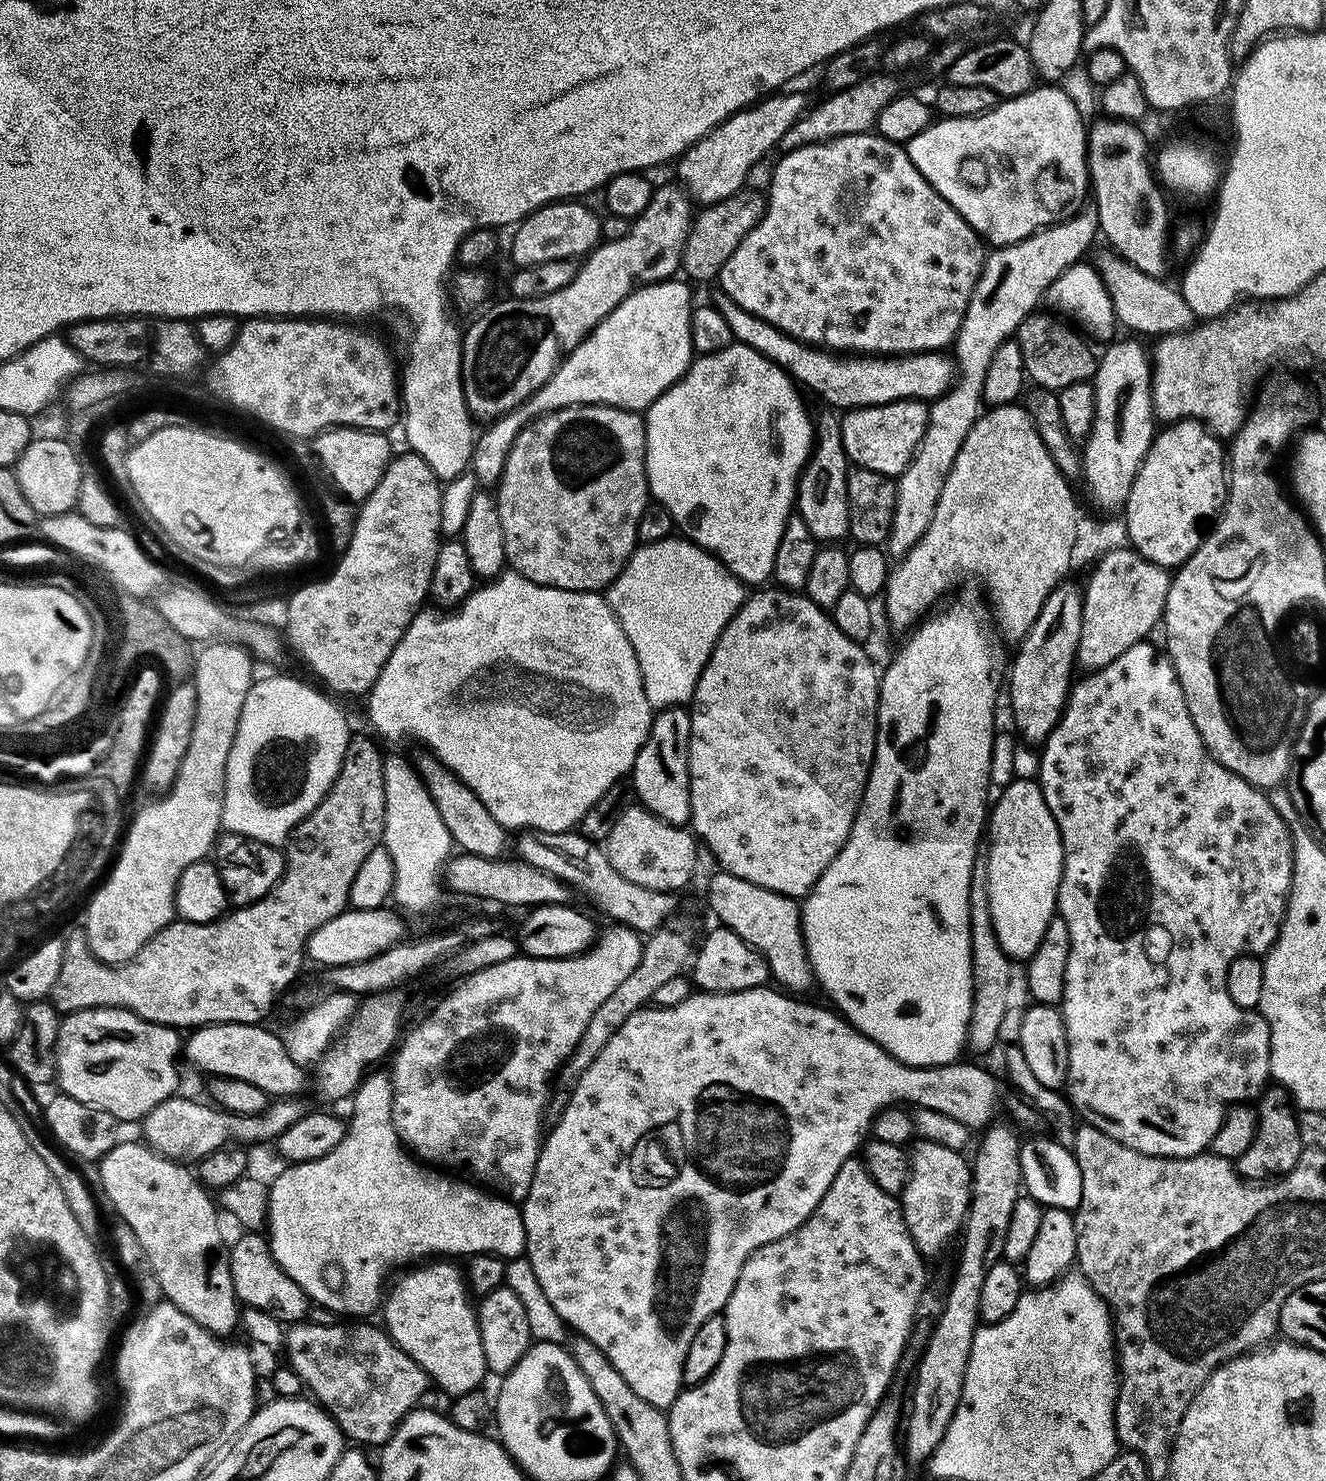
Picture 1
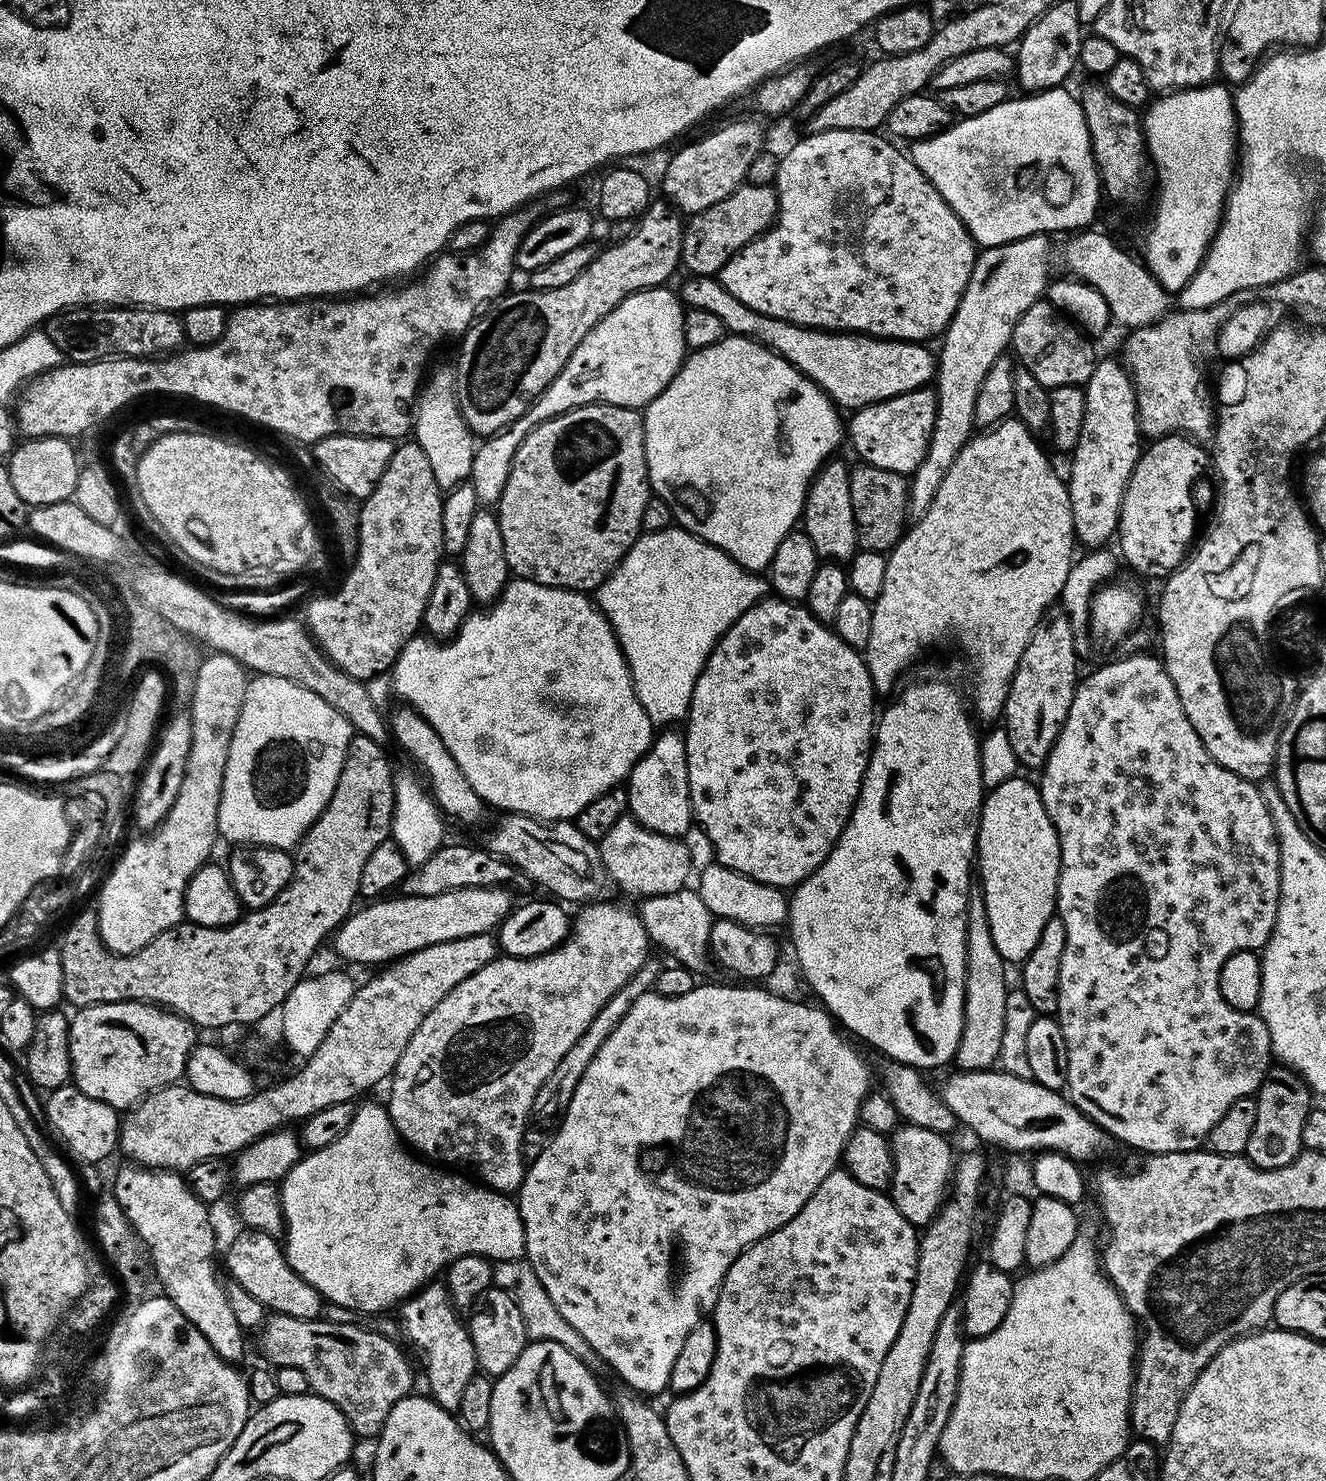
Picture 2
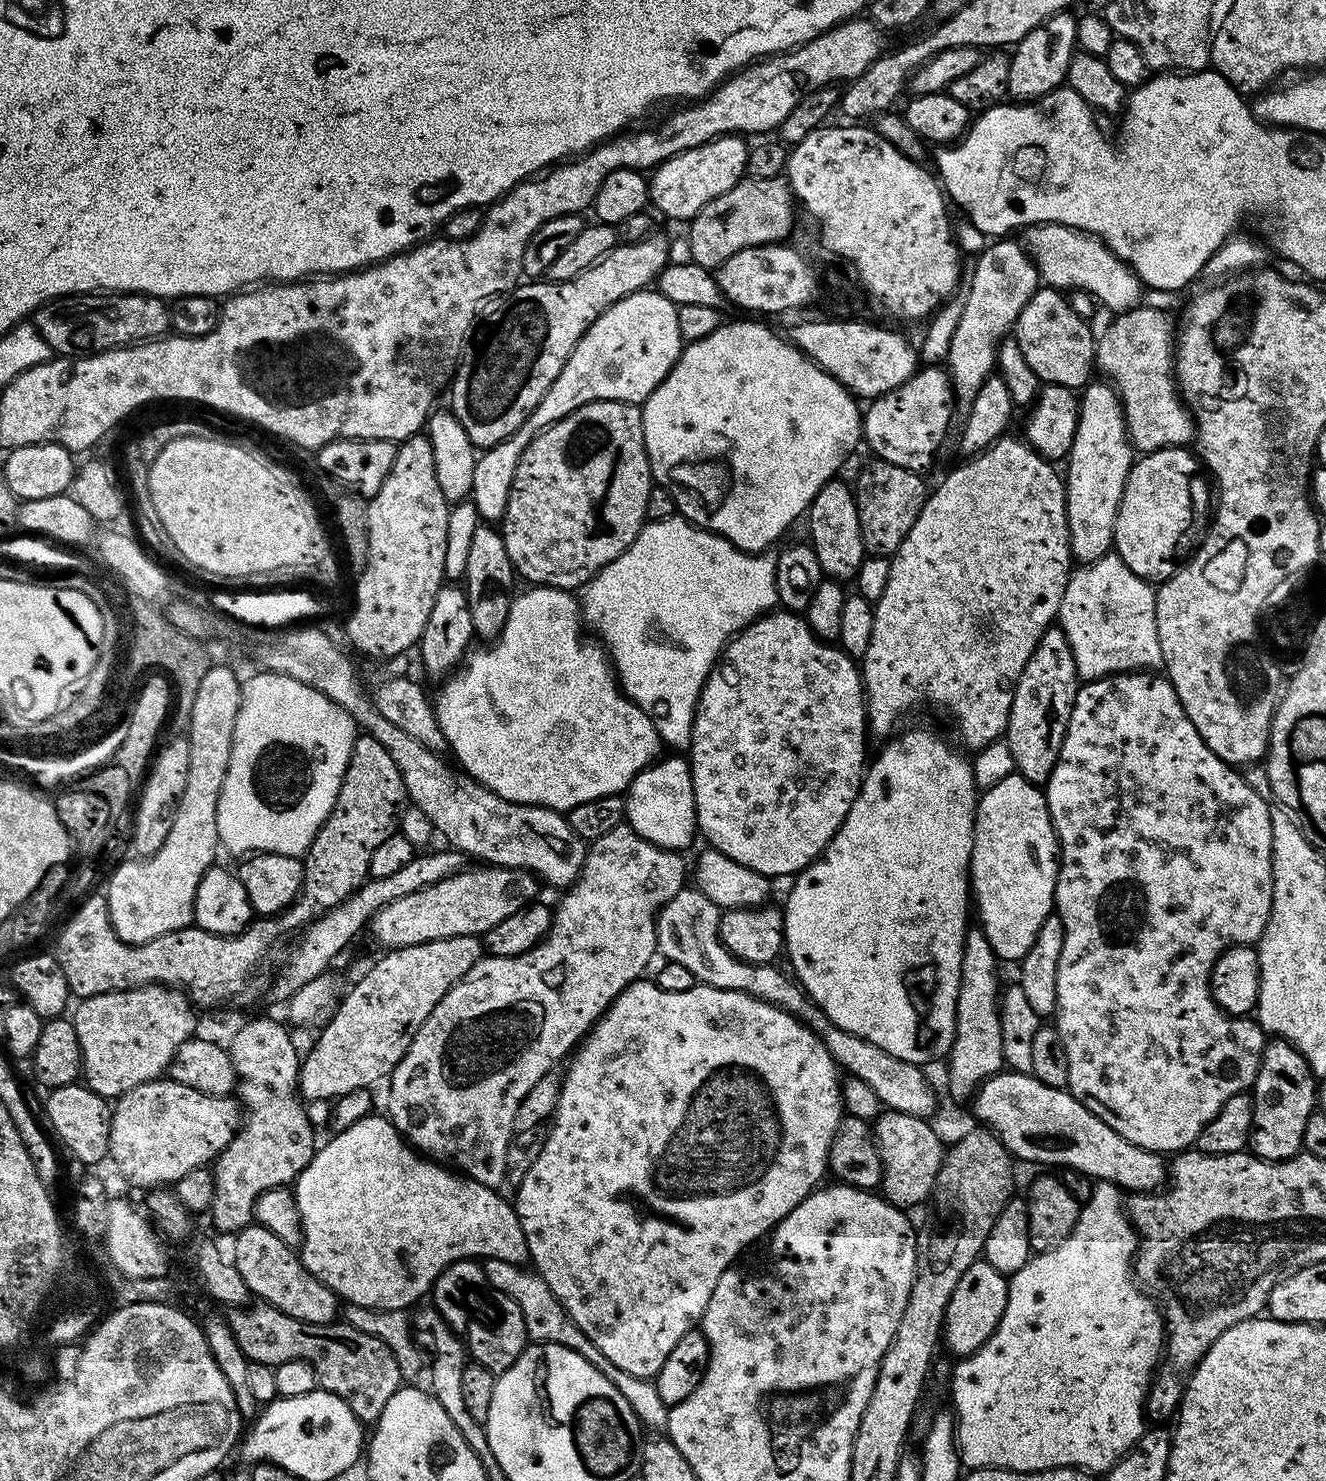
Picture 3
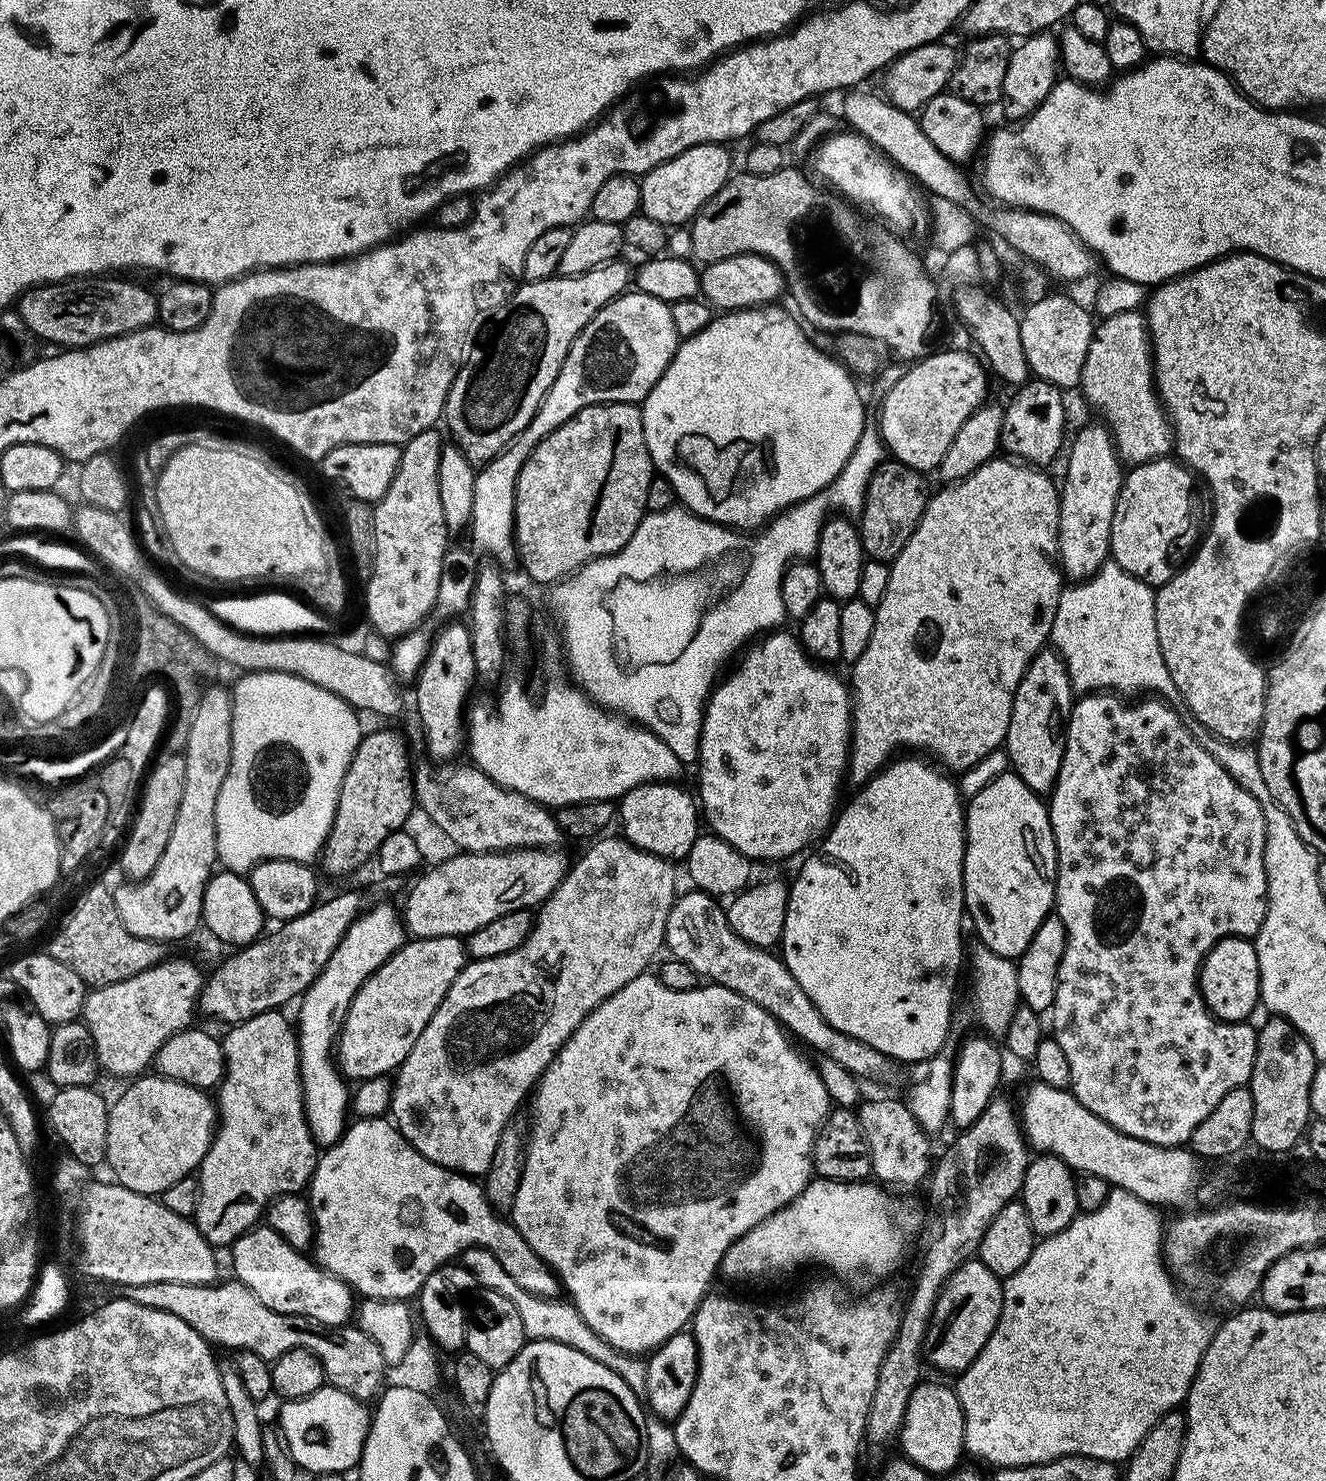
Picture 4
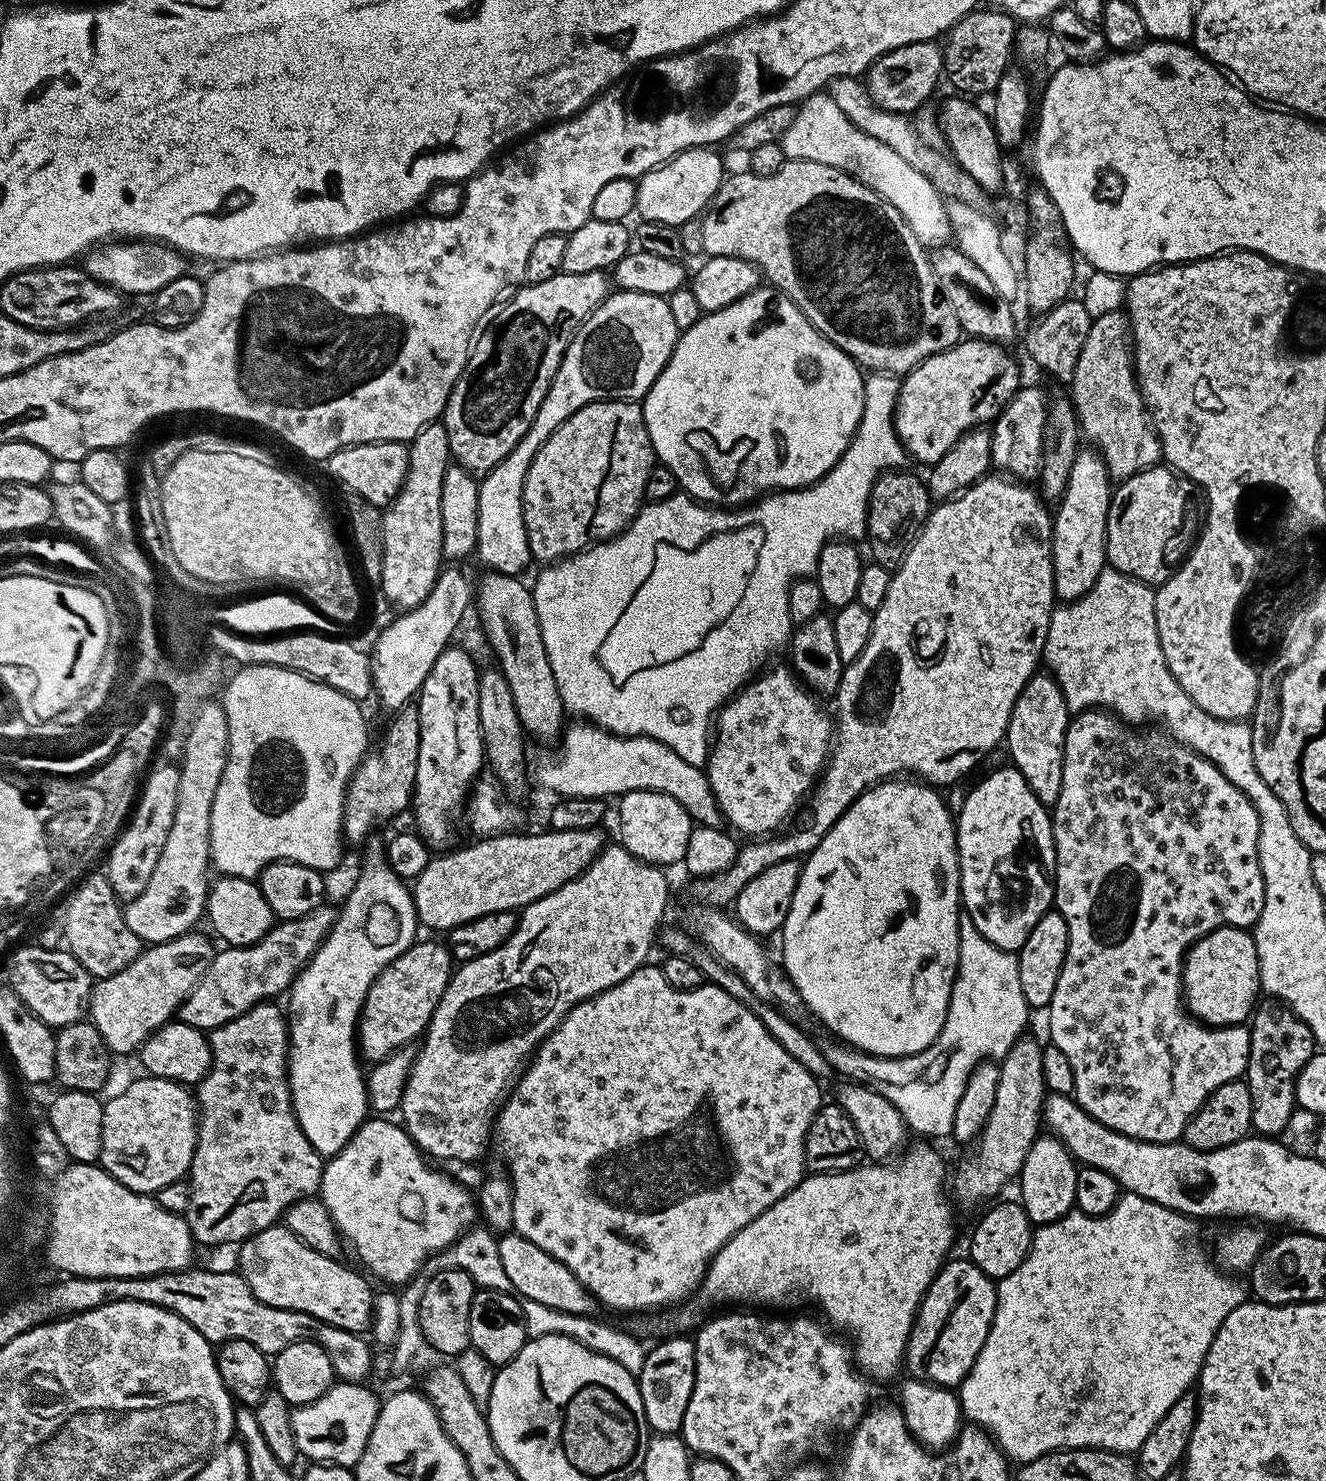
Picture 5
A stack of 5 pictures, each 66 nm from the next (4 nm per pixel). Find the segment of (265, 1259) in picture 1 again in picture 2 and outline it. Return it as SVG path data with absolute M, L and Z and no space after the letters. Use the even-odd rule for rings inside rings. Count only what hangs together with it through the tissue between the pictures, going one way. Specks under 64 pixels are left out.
M241 1231L241 1236L228 1248L228 1276L246 1290L246 1294L254 1294L265 1309L273 1313L281 1312L290 1318L314 1320L320 1315L322 1297L314 1286L307 1284L288 1264L284 1257L284 1249L277 1237L267 1236L261 1232Z

